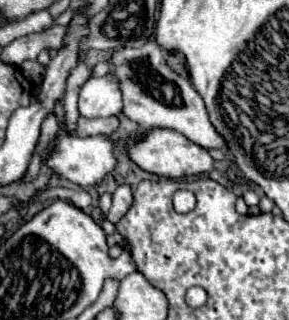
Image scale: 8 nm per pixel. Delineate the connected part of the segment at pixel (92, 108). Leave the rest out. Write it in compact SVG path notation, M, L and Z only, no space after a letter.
M114 75L90 77L80 91L80 115L82 117L110 117L122 111L120 81Z

